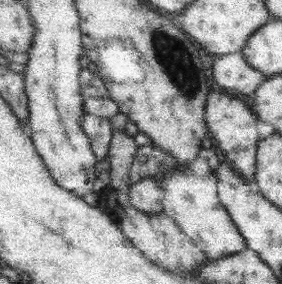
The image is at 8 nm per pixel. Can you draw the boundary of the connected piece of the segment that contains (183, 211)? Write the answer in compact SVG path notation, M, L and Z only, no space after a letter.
M178 166L168 174L164 168L161 168L161 172L151 180L155 180L159 190L164 192L162 211L169 215L169 218L172 218L178 227L193 240L193 244L205 253L205 257L221 259L246 248L246 240L233 224L227 209L221 204L215 175L197 178L190 174L186 167Z

